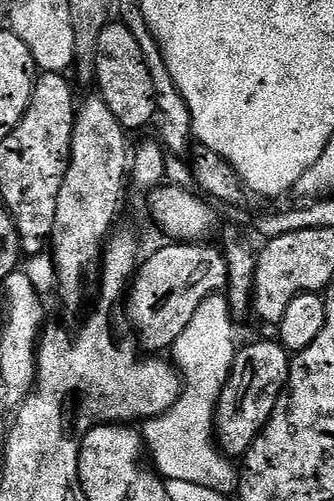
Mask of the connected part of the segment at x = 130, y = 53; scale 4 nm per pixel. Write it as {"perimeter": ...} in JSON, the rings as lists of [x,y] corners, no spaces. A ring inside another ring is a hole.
{"perimeter":[[[108,22],[101,30],[95,59],[95,84],[98,95],[103,97],[105,106],[113,110],[123,128],[143,128],[156,119],[153,81],[146,66],[146,56],[142,54],[138,40],[120,22]]]}

